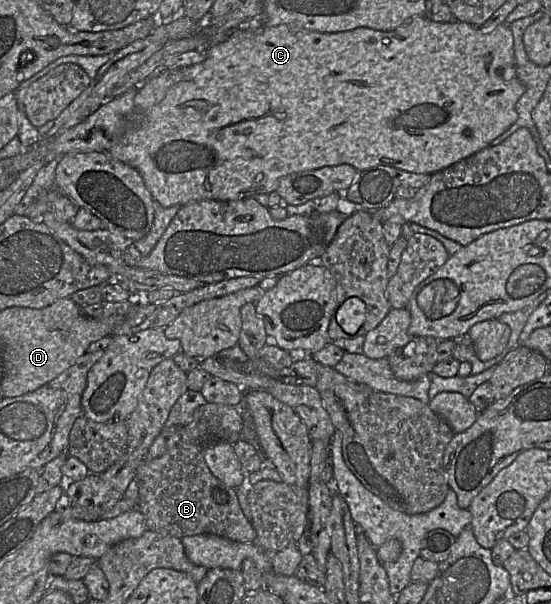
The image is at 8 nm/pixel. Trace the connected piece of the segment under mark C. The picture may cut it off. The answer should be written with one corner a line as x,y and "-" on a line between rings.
415,16
406,19
396,29
392,31
380,31
368,27
358,27
353,30
325,33
296,28
288,25
265,26
261,21
244,25
232,31
221,43
212,46
205,51
203,62
185,68
163,68
151,78
143,82
137,89
134,98
136,118
138,123
127,129
124,134
109,148
107,153
114,159
121,161
135,168
144,181
150,192
152,199
163,207
174,205
183,206
197,200
218,200
232,201
249,198
258,194
269,194
275,192
282,177
304,170
318,169
324,166
335,166
339,164
350,164
358,171
366,170
379,165
388,165
395,168
423,174
434,174
443,170
456,162
465,159
476,152
491,146
491,142
503,134
518,119
516,103
525,92
525,86
519,81
516,75
515,57
513,49
513,35
510,26
503,23
495,27
479,27
459,21
437,22
429,17

